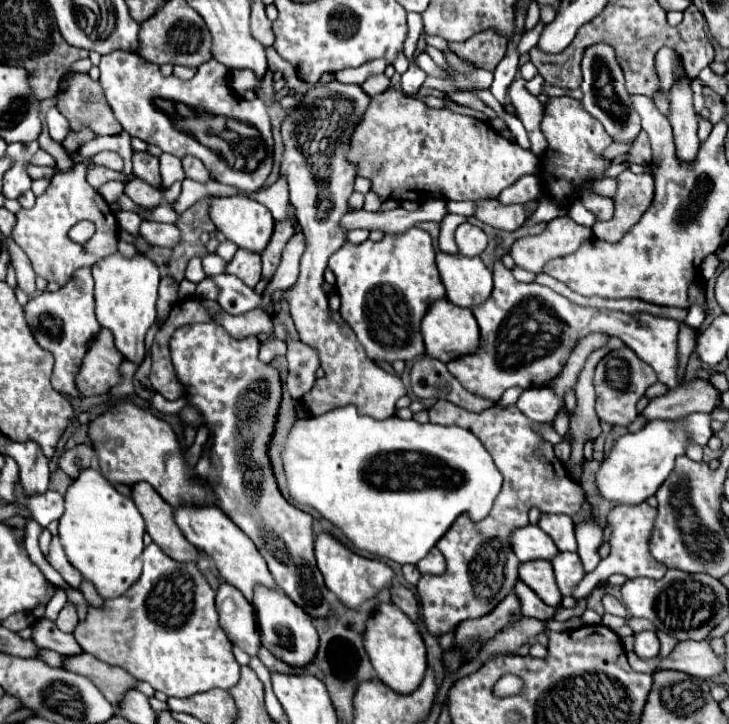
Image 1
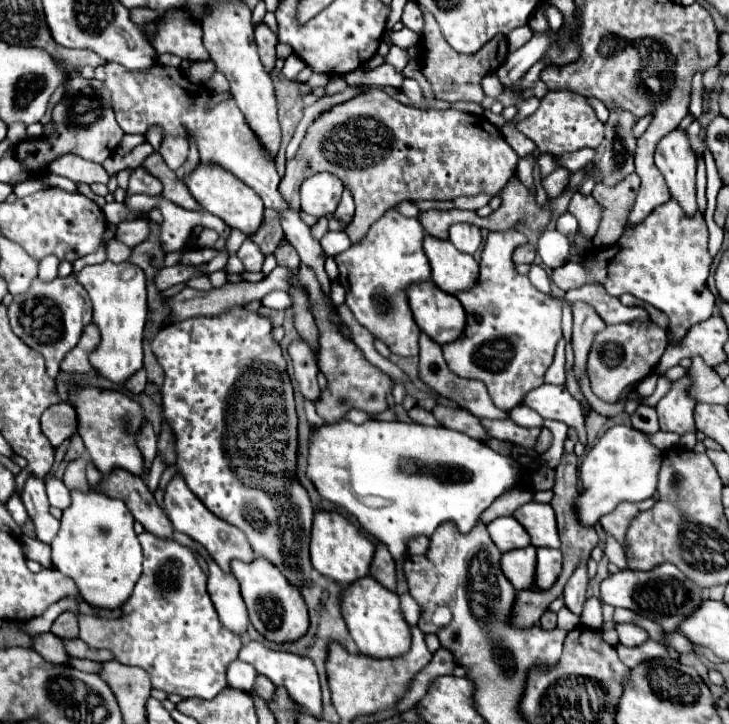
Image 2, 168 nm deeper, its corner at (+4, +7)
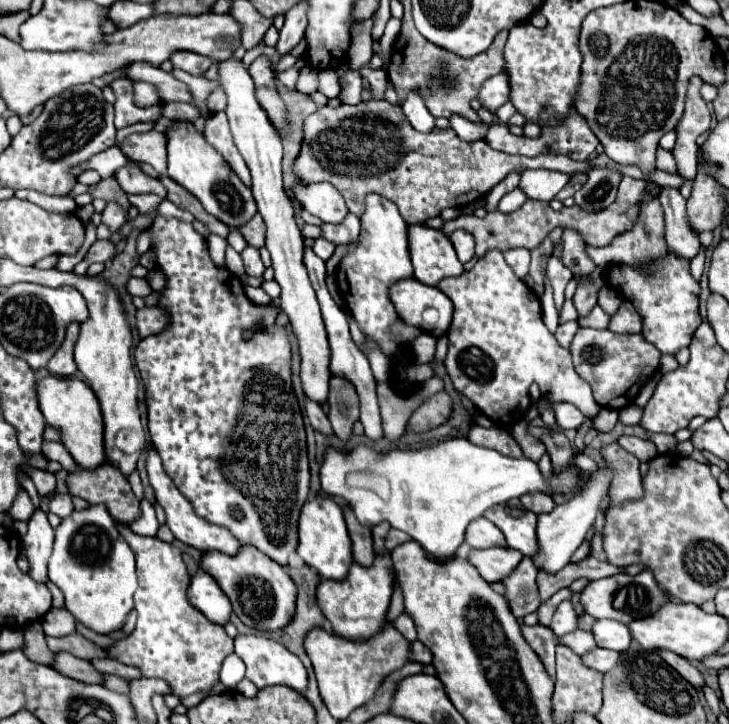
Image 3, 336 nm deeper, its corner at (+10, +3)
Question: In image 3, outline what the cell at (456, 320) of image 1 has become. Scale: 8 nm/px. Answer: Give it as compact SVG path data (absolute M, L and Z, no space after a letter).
M401 279L389 287L389 299L405 323L435 337L447 333L453 303L437 287L425 287L417 279Z

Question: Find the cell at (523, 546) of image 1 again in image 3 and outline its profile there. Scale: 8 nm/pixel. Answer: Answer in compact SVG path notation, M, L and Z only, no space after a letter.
M479 517L469 523L467 533L465 533L465 543L473 549L505 547L505 537L501 531L497 531L497 527L491 521Z

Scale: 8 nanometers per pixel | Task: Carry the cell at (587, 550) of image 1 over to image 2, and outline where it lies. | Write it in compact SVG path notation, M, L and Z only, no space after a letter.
M583 561L579 567L575 567L571 579L567 581L565 585L565 607L569 607L573 613L581 615L583 611L583 603L585 603L585 591L587 591L587 583L589 583L589 577L587 577L587 561Z

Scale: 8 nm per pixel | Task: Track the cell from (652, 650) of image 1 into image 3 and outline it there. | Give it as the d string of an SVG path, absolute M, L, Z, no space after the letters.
M615 619L595 621L591 627L591 633L595 637L597 647L603 647L603 649L613 649L613 651L621 653L631 643L631 633L629 633L627 625L617 623Z

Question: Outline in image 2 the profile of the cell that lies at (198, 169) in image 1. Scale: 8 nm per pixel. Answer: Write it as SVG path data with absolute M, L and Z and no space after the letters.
M165 137L159 153L165 159L165 163L173 171L177 171L189 157L189 141L183 139L183 137Z

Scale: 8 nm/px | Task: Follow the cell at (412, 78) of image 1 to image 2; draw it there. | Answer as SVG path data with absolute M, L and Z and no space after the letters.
M405 77L403 79L403 85L401 85L401 91L413 101L413 103L419 103L421 99L423 99L423 93L421 93L421 87L417 85L417 81L415 79L409 79L409 77Z

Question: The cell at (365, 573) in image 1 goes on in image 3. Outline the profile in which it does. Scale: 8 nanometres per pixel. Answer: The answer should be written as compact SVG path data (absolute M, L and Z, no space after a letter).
M315 497L315 499L305 501L301 515L299 515L297 533L299 533L297 553L309 567L317 569L317 573L325 579L345 579L347 577L349 565L353 561L351 539L345 527L343 511L331 497Z

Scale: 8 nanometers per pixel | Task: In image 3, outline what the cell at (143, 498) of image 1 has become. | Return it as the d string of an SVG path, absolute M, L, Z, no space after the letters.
M103 463L103 465L95 467L95 469L77 469L77 471L69 473L69 475L67 475L67 489L69 489L71 495L83 497L83 499L87 499L91 505L103 503L103 505L107 507L109 515L111 515L115 521L119 521L119 523L127 523L127 525L129 525L129 523L133 523L133 521L139 517L139 513L141 513L139 501L137 501L137 497L133 495L131 485L127 483L125 475L123 475L115 465L111 465L111 463Z

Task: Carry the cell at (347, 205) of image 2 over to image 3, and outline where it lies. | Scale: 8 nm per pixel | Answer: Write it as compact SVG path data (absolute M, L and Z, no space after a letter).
M349 213L345 217L345 223L339 225L331 225L331 223L323 223L321 225L321 237L327 239L333 245L349 245L359 237L359 217Z

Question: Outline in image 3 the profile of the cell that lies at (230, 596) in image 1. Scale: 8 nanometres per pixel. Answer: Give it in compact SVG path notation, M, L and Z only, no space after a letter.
M199 569L189 583L187 599L197 611L201 611L205 617L209 617L213 623L225 625L231 615L231 603L223 591L219 591L215 579L207 575L203 569Z

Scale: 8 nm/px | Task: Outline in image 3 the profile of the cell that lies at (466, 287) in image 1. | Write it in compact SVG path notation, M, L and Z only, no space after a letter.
M409 225L409 255L413 261L413 277L425 285L437 285L443 277L463 273L449 237L427 225Z

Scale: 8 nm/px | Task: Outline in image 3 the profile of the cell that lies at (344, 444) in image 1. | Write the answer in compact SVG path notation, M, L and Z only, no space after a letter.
M449 439L441 441L435 447L423 447L415 451L391 451L389 455L379 455L373 449L359 445L351 453L343 453L337 449L329 449L325 455L325 461L321 465L321 487L331 497L343 497L355 511L359 523L363 525L377 525L381 521L389 521L391 527L405 531L411 535L413 541L417 541L429 555L433 555L435 561L447 563L449 559L455 559L459 547L463 545L463 535L469 525L469 521L481 517L489 507L497 503L505 503L509 499L527 495L527 493L545 493L545 495L567 495L579 489L581 483L581 469L575 465L575 459L569 461L567 467L563 467L559 473L551 473L551 479L547 481L539 465L527 457L507 457L493 449L473 445L467 439Z

